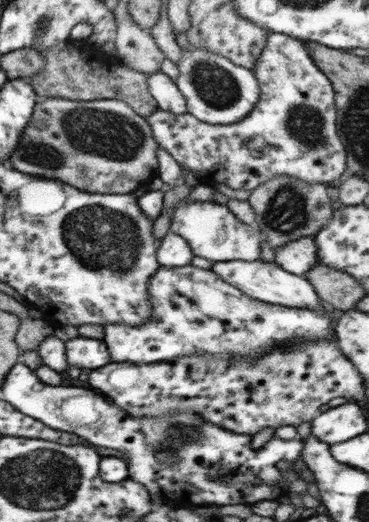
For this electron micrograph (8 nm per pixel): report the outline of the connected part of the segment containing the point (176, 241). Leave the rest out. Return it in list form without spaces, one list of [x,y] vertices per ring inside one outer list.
[[[167,233],[158,245],[157,261],[161,267],[180,268],[190,266],[193,257],[190,245],[179,234]]]

